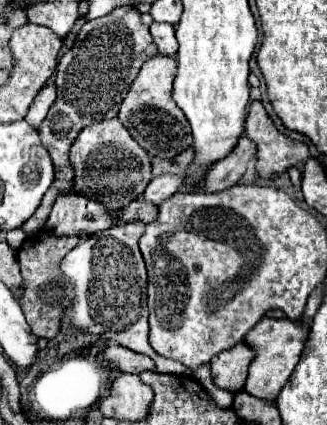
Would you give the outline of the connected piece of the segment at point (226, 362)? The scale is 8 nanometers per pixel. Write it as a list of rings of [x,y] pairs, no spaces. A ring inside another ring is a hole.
[[[243,341],[211,359],[211,373],[221,389],[237,393],[243,389],[255,351]]]

